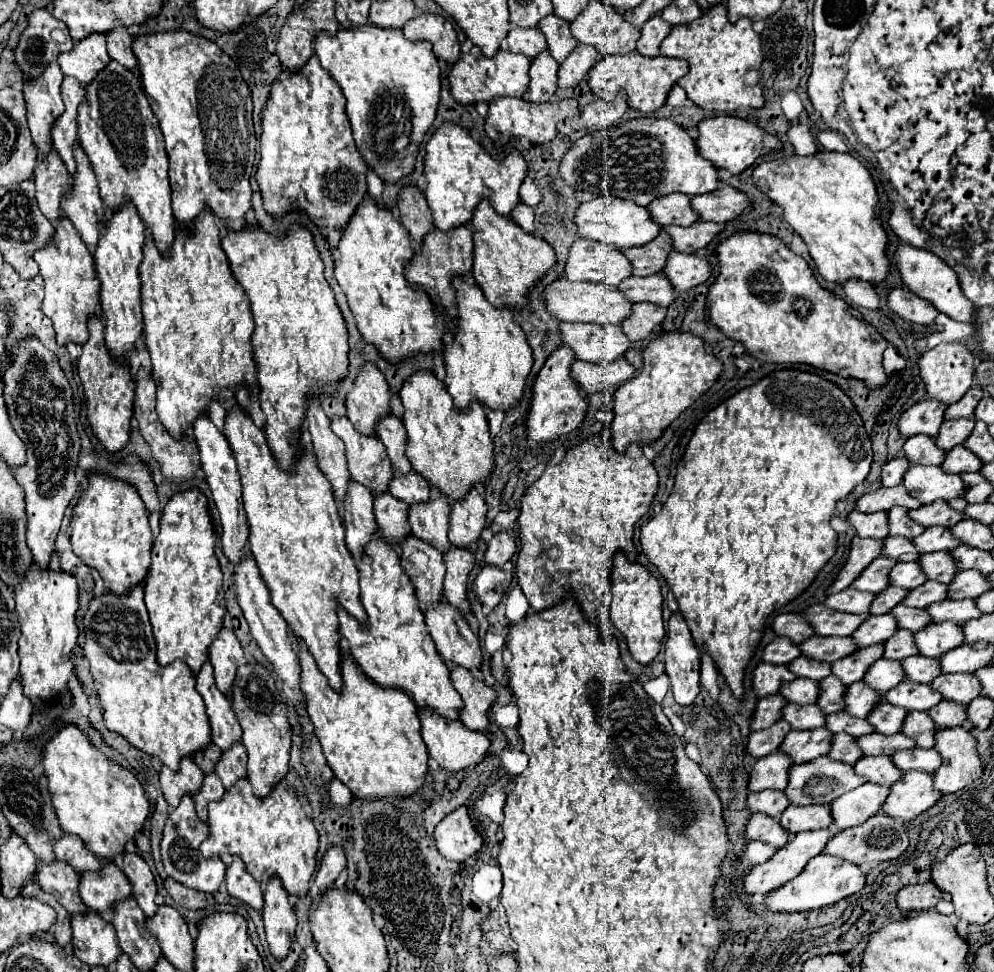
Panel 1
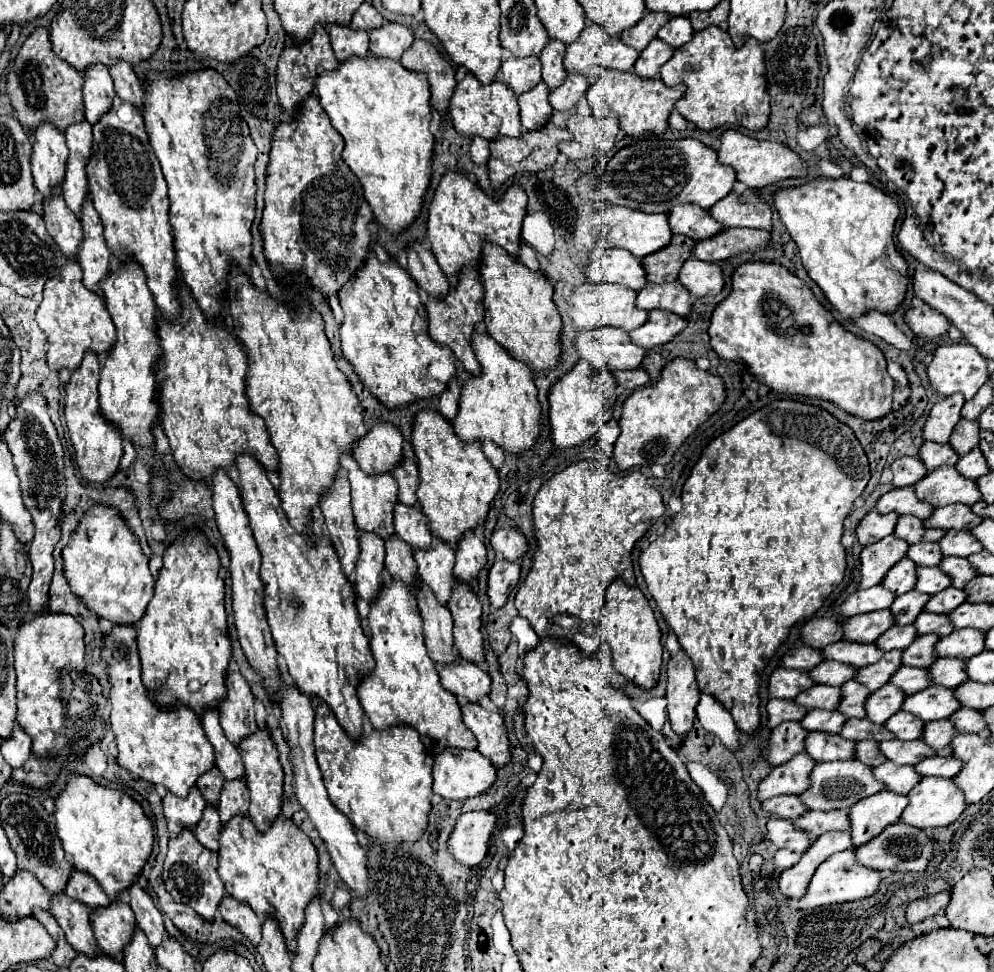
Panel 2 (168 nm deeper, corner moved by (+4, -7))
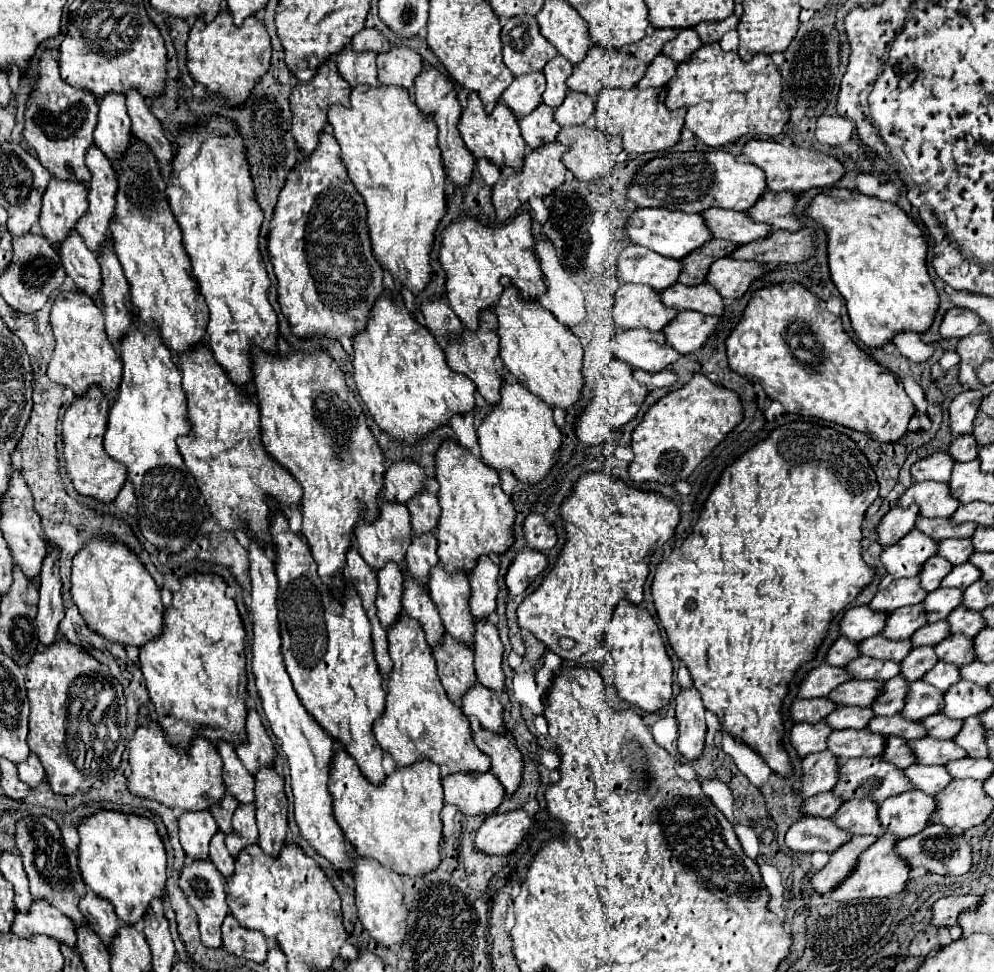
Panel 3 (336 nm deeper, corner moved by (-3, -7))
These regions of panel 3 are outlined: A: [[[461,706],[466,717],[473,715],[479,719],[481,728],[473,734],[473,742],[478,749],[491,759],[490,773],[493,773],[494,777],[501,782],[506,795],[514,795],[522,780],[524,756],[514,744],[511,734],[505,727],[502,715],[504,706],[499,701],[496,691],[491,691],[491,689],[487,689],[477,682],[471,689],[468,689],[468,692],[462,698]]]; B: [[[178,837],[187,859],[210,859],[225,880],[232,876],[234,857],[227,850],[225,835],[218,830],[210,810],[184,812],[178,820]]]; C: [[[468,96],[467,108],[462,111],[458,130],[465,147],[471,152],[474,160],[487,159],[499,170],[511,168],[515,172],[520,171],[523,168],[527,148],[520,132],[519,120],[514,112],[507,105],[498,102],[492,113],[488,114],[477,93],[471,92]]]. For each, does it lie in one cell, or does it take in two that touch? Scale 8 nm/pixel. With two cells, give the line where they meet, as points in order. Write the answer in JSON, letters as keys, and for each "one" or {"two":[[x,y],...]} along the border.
{"A":{"two":[[481,728],[489,729],[500,735],[510,736]]},"B":{"two":[[218,830],[210,839],[208,858]]},"C":"one"}

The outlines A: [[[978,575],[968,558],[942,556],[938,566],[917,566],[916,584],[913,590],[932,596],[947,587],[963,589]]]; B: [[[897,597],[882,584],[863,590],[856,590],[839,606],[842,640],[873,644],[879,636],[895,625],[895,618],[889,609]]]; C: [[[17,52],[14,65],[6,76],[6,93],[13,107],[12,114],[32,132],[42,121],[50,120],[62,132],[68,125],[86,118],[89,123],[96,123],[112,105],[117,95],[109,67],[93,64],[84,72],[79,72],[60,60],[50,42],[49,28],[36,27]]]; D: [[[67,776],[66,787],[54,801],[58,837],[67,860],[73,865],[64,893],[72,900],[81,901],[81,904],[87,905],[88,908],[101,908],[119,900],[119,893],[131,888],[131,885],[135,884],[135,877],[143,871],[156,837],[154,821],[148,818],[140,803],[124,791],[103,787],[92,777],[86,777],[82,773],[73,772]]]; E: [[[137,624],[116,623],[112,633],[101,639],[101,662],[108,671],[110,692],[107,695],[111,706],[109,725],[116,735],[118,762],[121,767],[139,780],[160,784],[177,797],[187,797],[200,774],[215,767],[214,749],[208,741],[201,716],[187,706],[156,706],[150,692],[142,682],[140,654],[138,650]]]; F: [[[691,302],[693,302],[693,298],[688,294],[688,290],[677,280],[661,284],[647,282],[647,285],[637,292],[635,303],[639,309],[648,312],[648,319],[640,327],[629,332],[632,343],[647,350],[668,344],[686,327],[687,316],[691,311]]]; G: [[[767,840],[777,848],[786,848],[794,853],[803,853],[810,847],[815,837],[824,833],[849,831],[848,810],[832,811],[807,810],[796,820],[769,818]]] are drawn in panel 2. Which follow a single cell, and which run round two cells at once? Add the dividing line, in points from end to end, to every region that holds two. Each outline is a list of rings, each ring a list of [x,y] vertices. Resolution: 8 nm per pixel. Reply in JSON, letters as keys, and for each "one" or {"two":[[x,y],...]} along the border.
{"A":{"two":[[936,568],[940,568],[950,578],[951,586]]},"B":{"two":[[888,608],[865,612],[842,617]]},"C":{"two":[[81,72],[80,75],[83,79],[81,101],[85,117]]},"D":{"two":[[73,868],[79,868],[87,872],[111,901]]},"E":"one","F":{"two":[[648,312],[653,308],[659,308],[686,318]]},"G":{"two":[[793,821],[792,824],[796,828],[803,830],[812,840]]}}

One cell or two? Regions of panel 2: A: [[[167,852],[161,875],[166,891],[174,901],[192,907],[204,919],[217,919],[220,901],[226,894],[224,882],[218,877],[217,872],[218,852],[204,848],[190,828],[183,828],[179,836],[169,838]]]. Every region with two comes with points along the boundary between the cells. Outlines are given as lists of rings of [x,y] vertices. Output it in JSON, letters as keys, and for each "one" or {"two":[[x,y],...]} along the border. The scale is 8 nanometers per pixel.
{"A":"one"}

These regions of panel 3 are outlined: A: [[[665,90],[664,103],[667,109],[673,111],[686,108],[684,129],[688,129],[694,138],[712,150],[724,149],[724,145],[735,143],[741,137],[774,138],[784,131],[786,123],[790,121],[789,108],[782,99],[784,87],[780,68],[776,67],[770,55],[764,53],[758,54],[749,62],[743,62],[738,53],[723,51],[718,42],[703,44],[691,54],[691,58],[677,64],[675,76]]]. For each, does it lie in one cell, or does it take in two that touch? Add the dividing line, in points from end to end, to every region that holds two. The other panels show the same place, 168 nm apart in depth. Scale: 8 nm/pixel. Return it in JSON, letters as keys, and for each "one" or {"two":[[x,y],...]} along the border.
{"A":"one"}

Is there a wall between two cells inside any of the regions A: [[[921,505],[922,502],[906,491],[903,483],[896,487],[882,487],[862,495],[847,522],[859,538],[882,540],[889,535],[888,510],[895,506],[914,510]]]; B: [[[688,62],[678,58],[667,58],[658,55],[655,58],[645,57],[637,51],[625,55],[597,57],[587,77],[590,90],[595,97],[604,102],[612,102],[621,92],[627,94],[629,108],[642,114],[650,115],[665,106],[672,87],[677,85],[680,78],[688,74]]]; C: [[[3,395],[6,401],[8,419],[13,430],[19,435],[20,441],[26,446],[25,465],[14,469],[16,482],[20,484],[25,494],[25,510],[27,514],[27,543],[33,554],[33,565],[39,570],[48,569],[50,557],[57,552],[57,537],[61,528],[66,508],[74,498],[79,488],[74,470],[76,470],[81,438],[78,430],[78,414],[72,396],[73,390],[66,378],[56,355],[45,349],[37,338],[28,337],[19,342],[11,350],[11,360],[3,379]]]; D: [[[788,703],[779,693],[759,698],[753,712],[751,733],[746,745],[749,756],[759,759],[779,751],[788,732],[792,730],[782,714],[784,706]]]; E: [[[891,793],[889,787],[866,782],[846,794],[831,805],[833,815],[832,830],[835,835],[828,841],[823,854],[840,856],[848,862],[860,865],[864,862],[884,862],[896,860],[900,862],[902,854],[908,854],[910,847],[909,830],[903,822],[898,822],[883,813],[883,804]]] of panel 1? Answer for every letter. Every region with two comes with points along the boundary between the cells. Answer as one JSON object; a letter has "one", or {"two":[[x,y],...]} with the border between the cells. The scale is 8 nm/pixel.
{"A":{"two":[[856,509],[864,512],[878,510],[886,512]]},"B":"one","C":"one","D":{"two":[[782,719],[775,721],[766,728],[751,731]]},"E":{"two":[[882,811],[869,817],[859,825],[853,825],[835,832]]}}

